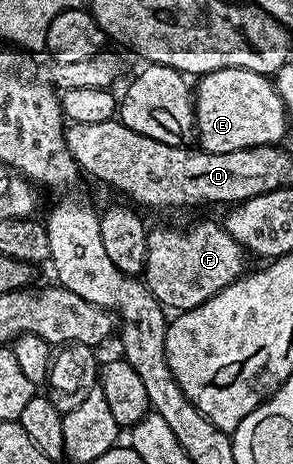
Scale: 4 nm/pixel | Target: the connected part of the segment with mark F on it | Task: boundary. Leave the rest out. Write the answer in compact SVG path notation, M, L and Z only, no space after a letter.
M202 219L191 227L158 227L155 231L153 228L147 237L144 282L163 308L174 313L191 311L242 278L247 270L246 259L248 260L247 252L228 234L225 226L218 224L217 227L210 219Z

